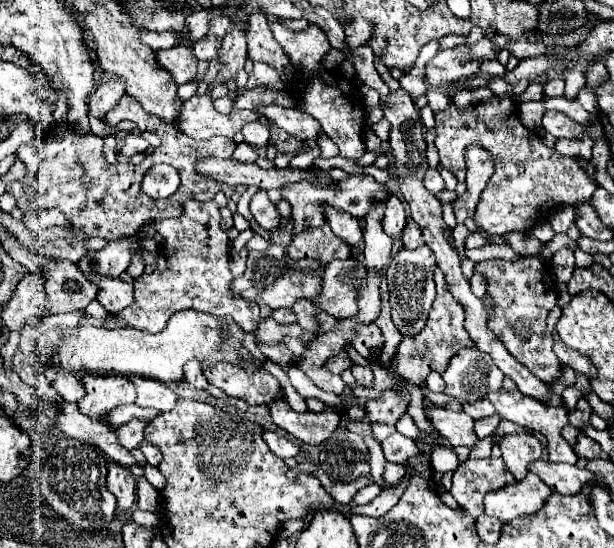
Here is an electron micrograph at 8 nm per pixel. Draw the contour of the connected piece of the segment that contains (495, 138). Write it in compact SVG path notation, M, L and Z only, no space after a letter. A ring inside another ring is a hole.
M492 96L490 100L458 112L454 104L436 112L436 148L440 152L440 164L444 164L459 182L466 178L464 152L468 146L478 144L494 158L494 174L480 194L472 220L490 234L506 234L512 230L528 230L540 224L556 204L582 204L588 200L596 182L590 180L578 166L576 158L560 156L554 148L542 144L542 140L530 134L518 120L518 108L510 96Z

